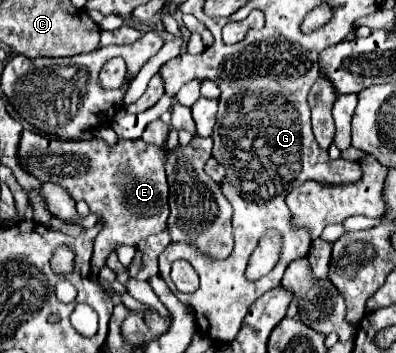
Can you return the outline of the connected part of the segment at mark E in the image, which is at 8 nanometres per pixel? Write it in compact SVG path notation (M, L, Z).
M25 130L19 144L19 158L25 170L37 180L57 182L71 192L73 200L85 200L89 210L105 222L94 242L91 259L93 276L98 276L107 256L117 246L137 246L139 240L167 228L169 186L163 168L163 148L145 144L141 138L119 140L117 146L107 146L103 140L89 136L85 140L61 140Z

